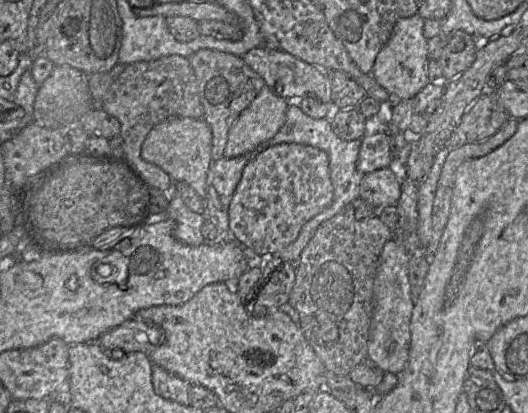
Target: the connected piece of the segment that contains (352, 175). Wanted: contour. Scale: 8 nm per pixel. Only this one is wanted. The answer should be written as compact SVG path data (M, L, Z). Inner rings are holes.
M294 101L294 103L290 104L287 108L286 120L283 126L274 137L263 142L258 147L257 152L270 146L282 143L298 143L309 145L326 152L329 158L330 179L333 186L333 200L331 204L304 224L295 241L275 254L268 256L277 256L279 259L286 262L297 261L298 265L301 252L313 237L319 225L338 214L349 202L360 198L360 183L364 174L357 170L356 163L362 141L360 139L344 140L339 138L333 132L329 118L312 118L306 115L300 109L300 107L297 105L297 101Z

